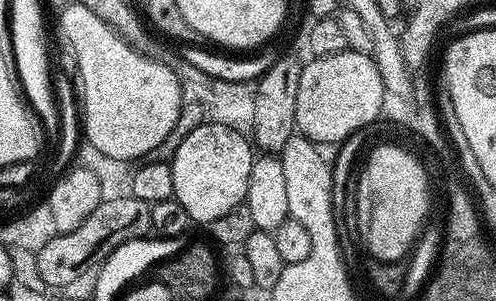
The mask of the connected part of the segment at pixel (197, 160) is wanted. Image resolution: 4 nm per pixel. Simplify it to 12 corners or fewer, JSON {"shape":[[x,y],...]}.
{"shape":[[203,123],[170,161],[191,222],[243,204],[256,160],[246,133]]}

